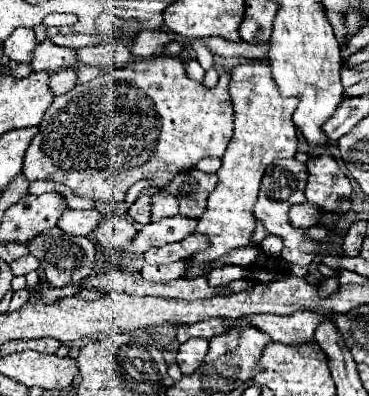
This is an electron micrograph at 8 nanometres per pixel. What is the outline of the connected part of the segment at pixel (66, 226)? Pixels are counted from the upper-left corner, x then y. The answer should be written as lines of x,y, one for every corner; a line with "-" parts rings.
95,209
91,211
71,211
63,213
59,219
59,229
63,229
69,235
89,235
99,223
103,221
103,215

